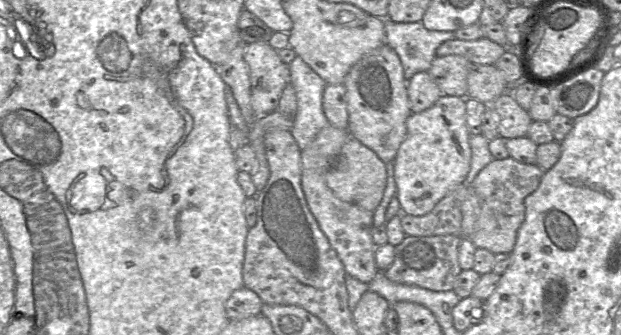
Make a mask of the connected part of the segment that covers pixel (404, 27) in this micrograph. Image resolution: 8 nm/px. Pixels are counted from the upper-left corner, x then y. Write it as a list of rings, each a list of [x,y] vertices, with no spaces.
[[[387,18],[384,20],[385,43],[398,54],[407,81],[419,72],[428,71],[437,48],[456,39],[454,32],[428,30],[421,21],[399,23]]]

